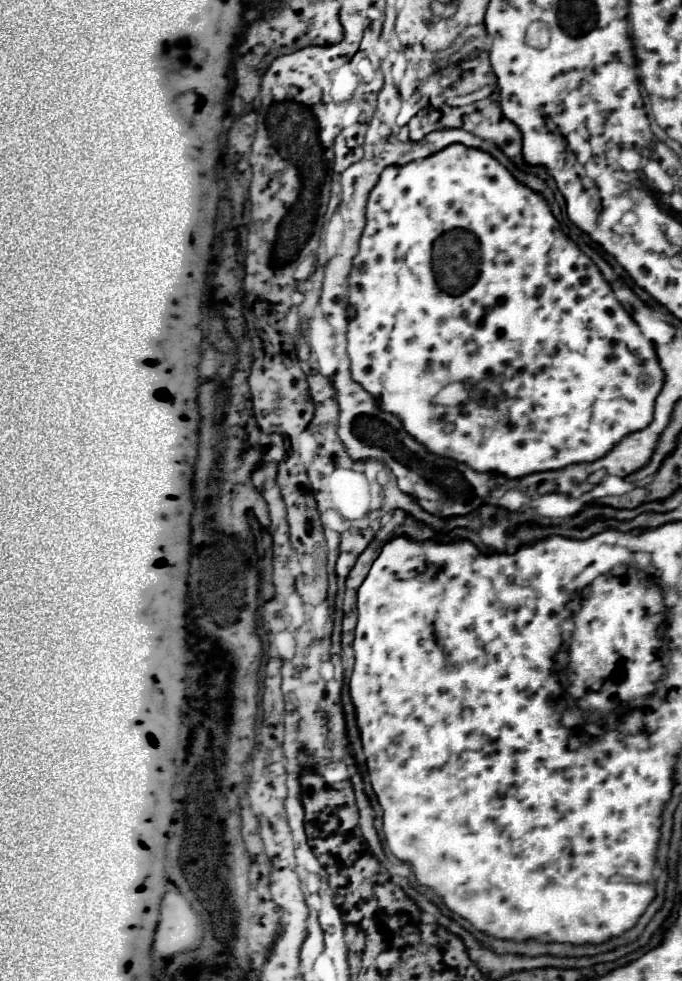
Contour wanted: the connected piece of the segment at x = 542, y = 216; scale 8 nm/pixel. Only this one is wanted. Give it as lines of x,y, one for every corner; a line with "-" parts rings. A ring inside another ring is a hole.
451,144
449,148
443,148
441,152
435,152
433,156
427,156
425,160
413,160
413,164
405,164
401,168
385,168
385,172
381,174
377,186
371,190
369,194
369,202
367,202
367,224
363,228
363,236
361,236
361,244
359,244
359,252
357,256
353,258
353,268
351,268
351,274
349,274
349,284
351,284
351,292
349,292
349,306
353,308
355,316
351,318
349,322
349,332
347,332
347,340
349,340
349,348
347,348
347,354
349,354
349,360
351,360
351,376
357,384
361,384
377,402
377,406
389,414
395,414
401,422
403,422
403,428
405,432
409,432
409,436
413,436
419,444
423,444
425,448
429,448
429,452
437,454
437,456
445,456
445,458
451,458
451,460
457,460
457,462
463,462
463,464
469,464
469,468
477,470
477,472
501,472
503,476
509,476
509,478
521,478
521,476
529,476
533,472
547,472
547,470
561,470
561,468
567,468
571,464
589,464
593,460
599,460
601,456
605,456
605,452
609,452
609,448
613,448
613,444
617,444
617,440
621,440
621,436
629,436
629,432
637,432
641,428
647,428
649,426
649,420
653,420
653,400
657,400
657,392
661,392
661,384
665,384
665,372
661,372
661,366
657,364
657,352
653,352
653,344
649,344
649,338
641,336
641,330
637,328
637,324
633,324
633,318
625,312
625,308
621,308
621,302
615,298
613,290
609,288
609,282
603,278
603,274
599,272
599,268
593,264
593,260
589,256
585,256
579,246
575,242
571,242
563,230
559,228
559,222
555,220
547,200
543,194
527,188
525,184
517,182
513,178
513,174
499,162
495,160
489,152
485,150
479,150
479,148
467,148
463,144
-
455,228
461,228
465,232
472,232
473,238
477,240
477,246
479,248
473,248
473,240
471,240
471,256
469,256
469,272
465,270
463,274
453,274
451,272
445,272
447,266
435,266
433,264
433,242
-
479,378
501,378
501,388
503,392
507,394
507,400
499,402
495,408
487,408
487,406
479,406
477,402
469,402
467,404
467,412
461,412
461,406
431,406
431,398
447,384
451,382
457,382
457,380
479,380

